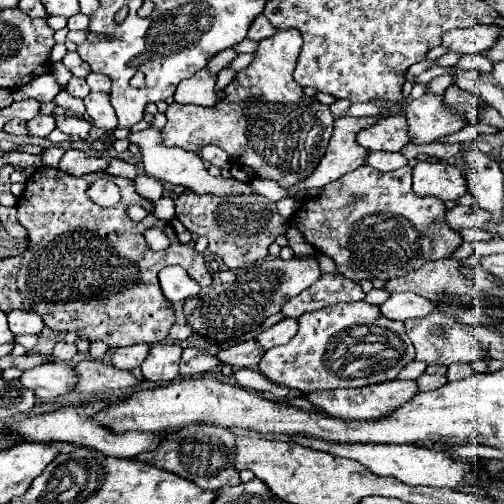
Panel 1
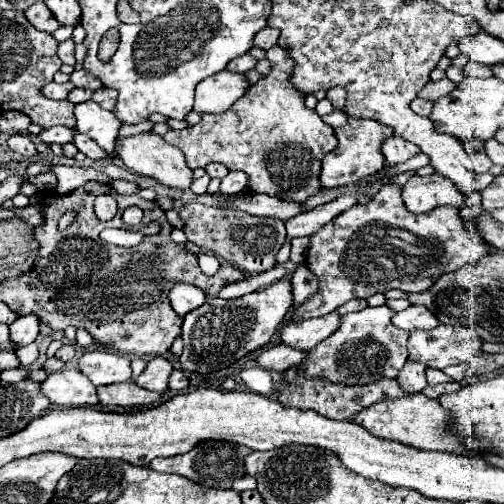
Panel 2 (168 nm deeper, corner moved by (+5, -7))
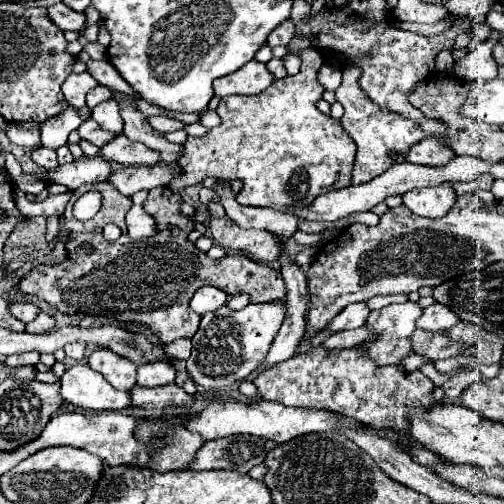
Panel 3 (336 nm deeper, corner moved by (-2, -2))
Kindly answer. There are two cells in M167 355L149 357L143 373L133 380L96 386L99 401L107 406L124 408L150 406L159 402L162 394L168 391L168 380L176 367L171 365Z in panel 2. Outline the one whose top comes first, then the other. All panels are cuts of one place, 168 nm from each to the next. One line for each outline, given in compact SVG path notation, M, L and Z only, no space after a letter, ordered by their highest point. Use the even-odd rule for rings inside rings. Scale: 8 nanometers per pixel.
M167 355L149 357L147 367L143 369L143 373L135 379L134 383L148 391L160 394L167 392L169 377L176 367L175 363L171 365L171 361L167 358L171 357Z
M133 380L115 383L109 386L96 386L96 393L102 404L124 408L145 408L145 406L159 402L162 397L160 393L139 387Z

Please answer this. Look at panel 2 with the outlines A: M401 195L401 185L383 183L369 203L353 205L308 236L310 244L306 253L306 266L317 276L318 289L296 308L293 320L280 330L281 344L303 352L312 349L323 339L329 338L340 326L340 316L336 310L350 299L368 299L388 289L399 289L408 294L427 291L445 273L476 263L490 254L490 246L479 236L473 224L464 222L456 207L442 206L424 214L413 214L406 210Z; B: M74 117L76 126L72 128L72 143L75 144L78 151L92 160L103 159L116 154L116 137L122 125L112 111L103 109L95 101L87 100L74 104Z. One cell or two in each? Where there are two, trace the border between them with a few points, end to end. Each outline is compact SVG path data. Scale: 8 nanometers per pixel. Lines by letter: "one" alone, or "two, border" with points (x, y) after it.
A: two, border (335, 312), (331, 311), (321, 316), (292, 321)
B: two, border (75, 127), (90, 137), (108, 155)

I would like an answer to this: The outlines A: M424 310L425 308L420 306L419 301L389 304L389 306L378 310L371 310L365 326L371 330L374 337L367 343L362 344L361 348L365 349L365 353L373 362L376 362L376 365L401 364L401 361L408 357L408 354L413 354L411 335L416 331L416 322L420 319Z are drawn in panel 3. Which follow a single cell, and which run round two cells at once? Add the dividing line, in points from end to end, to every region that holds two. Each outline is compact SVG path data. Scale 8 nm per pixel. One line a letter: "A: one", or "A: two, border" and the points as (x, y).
A: one

